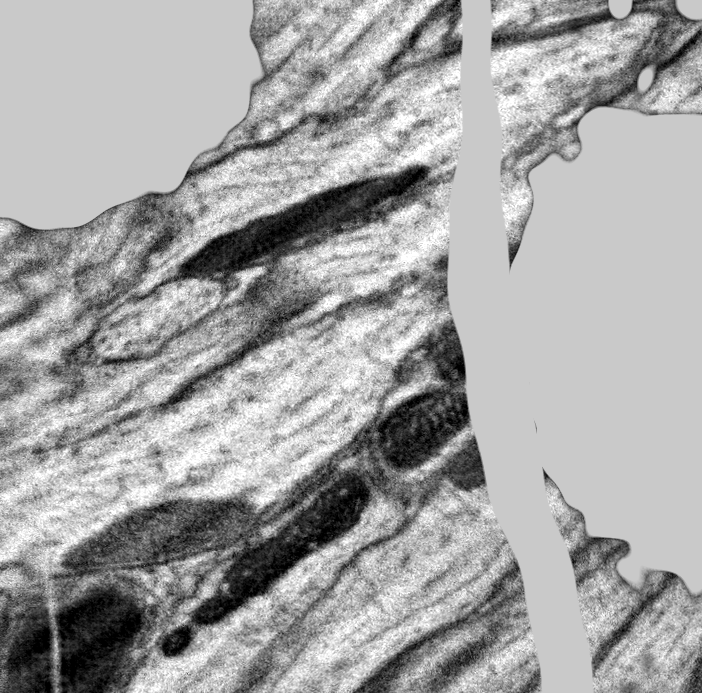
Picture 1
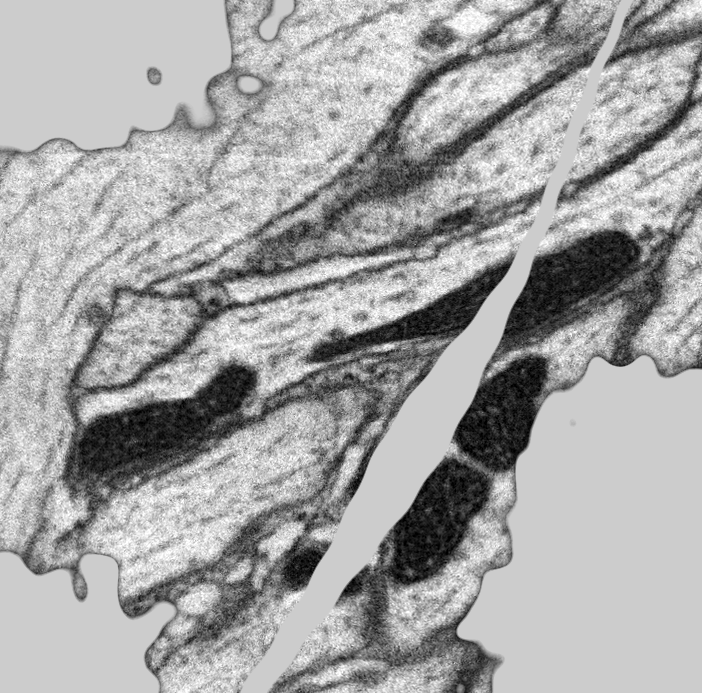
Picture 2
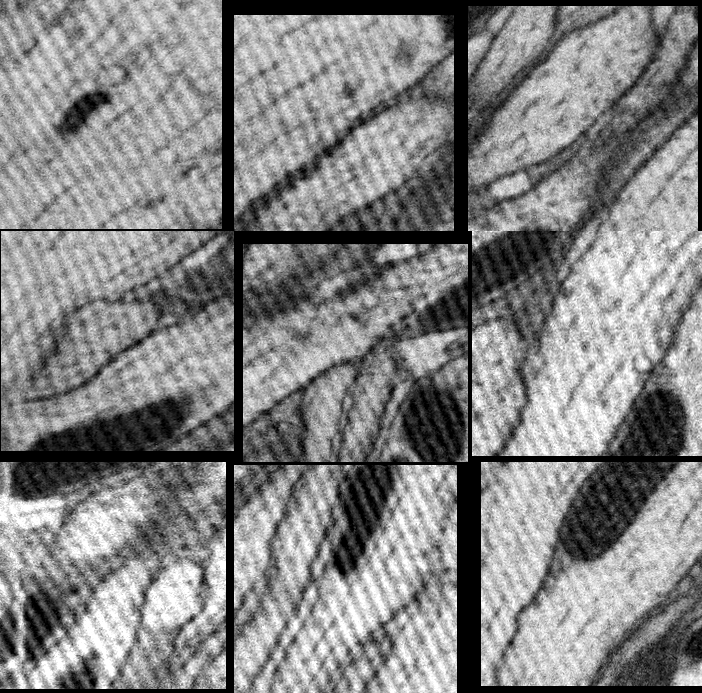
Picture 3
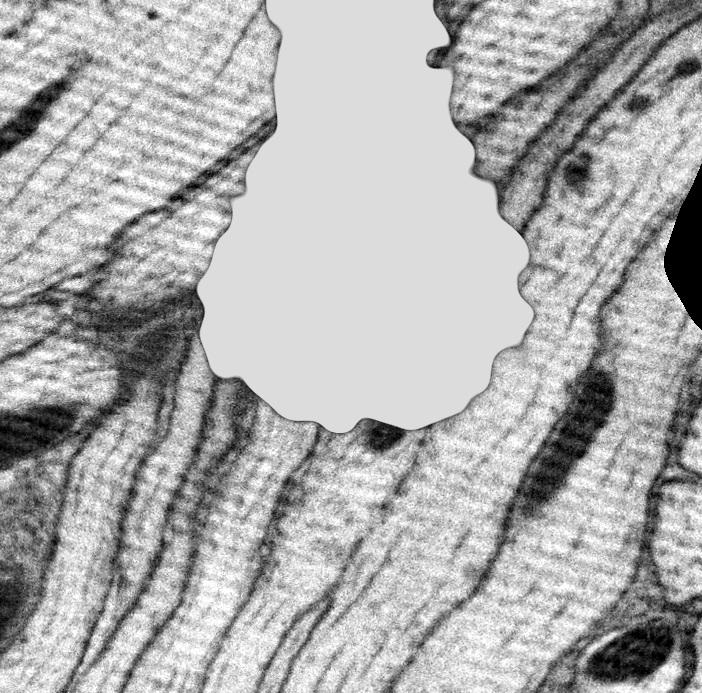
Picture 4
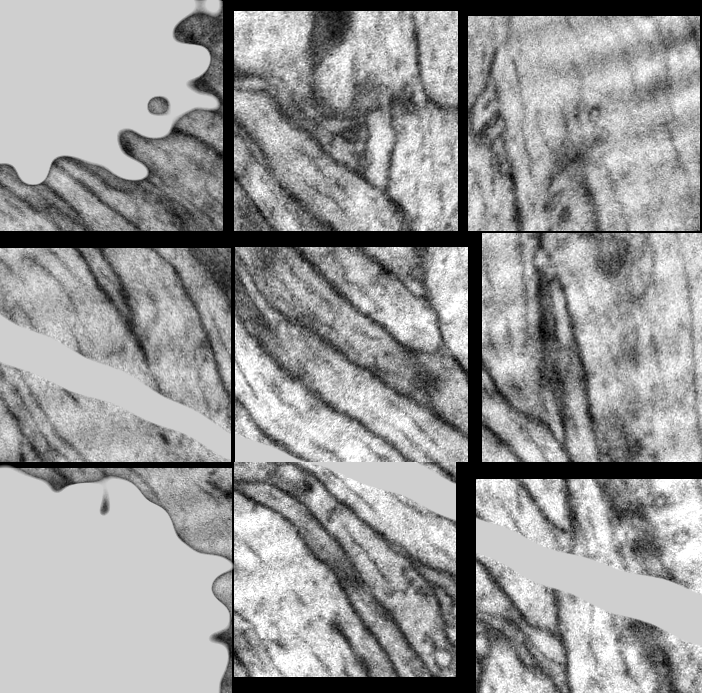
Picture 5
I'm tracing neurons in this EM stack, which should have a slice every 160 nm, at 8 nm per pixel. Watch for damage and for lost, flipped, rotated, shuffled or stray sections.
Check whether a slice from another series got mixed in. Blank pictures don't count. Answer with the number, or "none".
none

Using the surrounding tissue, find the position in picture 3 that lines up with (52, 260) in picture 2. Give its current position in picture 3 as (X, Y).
(53, 271)

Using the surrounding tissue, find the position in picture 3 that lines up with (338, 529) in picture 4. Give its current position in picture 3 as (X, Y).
(396, 537)

